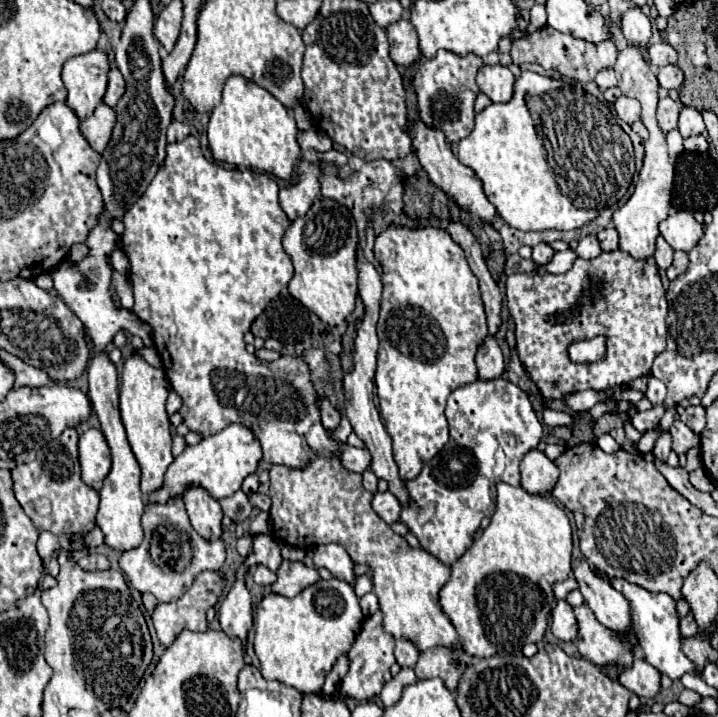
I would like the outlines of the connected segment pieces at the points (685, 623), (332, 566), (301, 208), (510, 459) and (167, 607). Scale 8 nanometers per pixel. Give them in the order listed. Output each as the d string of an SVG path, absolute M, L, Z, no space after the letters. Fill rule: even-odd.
M692 612L688 616L684 616L684 620L680 620L680 632L682 632L682 636L694 636L698 632L698 624L696 624Z
M340 544L314 546L312 550L308 550L308 556L314 560L316 568L328 568L336 578L354 584L354 564Z
M300 158L296 166L296 174L298 174L298 182L292 184L290 188L280 190L280 206L290 220L304 216L312 206L314 198L320 194L322 170L318 164Z
M476 378L474 382L456 388L448 398L446 418L448 418L448 424L450 424L450 440L438 452L438 456L432 458L422 468L420 476L416 476L414 480L406 480L406 486L408 486L410 496L412 496L412 504L402 506L400 520L410 528L410 532L414 532L418 536L420 546L424 550L428 550L440 562L450 566L472 544L472 536L478 530L482 518L492 516L492 512L496 508L496 482L504 480L506 484L514 484L514 486L520 484L520 472L518 472L520 458L528 450L538 446L538 442L542 438L542 422L536 416L528 394L524 390L520 390L516 384L512 384L510 380L504 380L504 378L496 378L496 380ZM498 446L506 454L506 464L504 464L502 476L496 478L492 468L496 464L494 452L496 452Z
M200 572L196 576L196 580L192 582L192 586L184 592L184 596L180 596L176 602L168 602L168 604L158 604L152 612L152 622L158 634L158 640L164 646L170 646L174 642L174 638L180 634L180 630L188 628L188 630L198 630L204 632L208 630L208 622L206 622L206 610L210 606L216 606L222 590L226 586L226 578L222 572Z

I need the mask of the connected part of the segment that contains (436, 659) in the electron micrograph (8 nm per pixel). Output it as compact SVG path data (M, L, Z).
M436 646L430 650L424 650L420 654L420 660L414 666L414 672L418 678L436 678L440 676L448 690L456 692L458 680L462 676L462 672L466 670L466 666L470 664L472 656L468 656L464 650L458 648L444 648L444 646Z

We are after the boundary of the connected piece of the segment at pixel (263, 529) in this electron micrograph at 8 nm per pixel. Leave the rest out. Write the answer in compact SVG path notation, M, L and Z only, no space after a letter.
M260 512L248 528L248 536L260 536L260 534L270 534L270 514L268 512Z

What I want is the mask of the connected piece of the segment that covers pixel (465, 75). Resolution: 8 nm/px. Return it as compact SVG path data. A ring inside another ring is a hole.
M440 50L434 58L420 64L414 74L414 88L418 94L418 114L428 126L440 128L448 142L460 142L472 132L474 124L474 100L478 96L476 72L482 66L482 58L466 54L458 56L448 50Z

